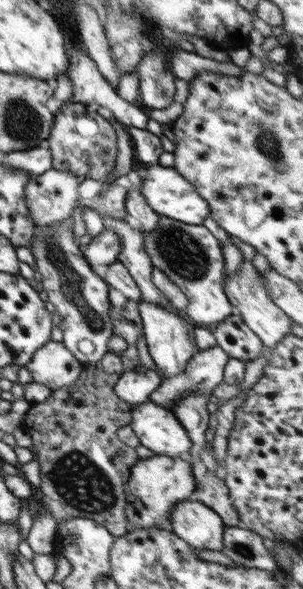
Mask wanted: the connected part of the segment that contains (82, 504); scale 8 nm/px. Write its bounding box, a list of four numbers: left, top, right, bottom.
[21,352,139,536]

